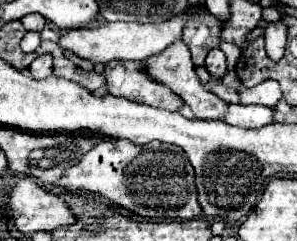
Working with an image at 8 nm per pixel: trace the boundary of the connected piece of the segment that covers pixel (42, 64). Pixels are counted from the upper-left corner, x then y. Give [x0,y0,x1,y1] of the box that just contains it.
[29,53,53,79]

